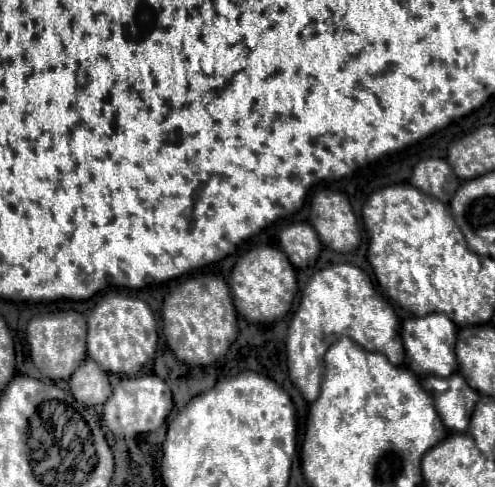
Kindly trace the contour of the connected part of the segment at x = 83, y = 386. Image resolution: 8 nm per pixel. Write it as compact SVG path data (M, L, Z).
M85 358L75 370L69 380L69 388L75 400L85 406L99 406L111 396L107 372L103 372L91 358Z

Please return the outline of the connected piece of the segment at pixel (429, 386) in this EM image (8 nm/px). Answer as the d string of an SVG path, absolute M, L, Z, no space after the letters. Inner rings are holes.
M451 374L449 378L423 378L423 388L431 392L435 400L435 408L451 432L465 432L469 424L471 410L479 400L479 394L467 386L461 374Z

